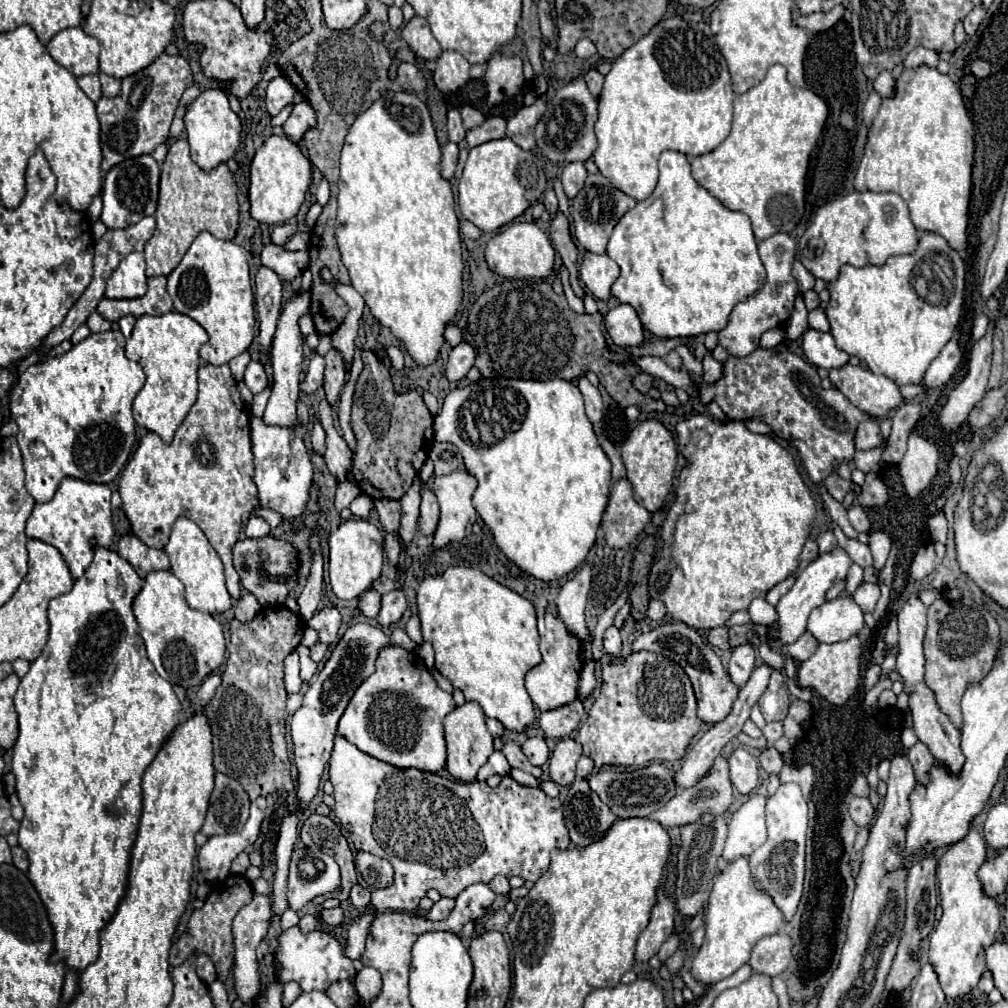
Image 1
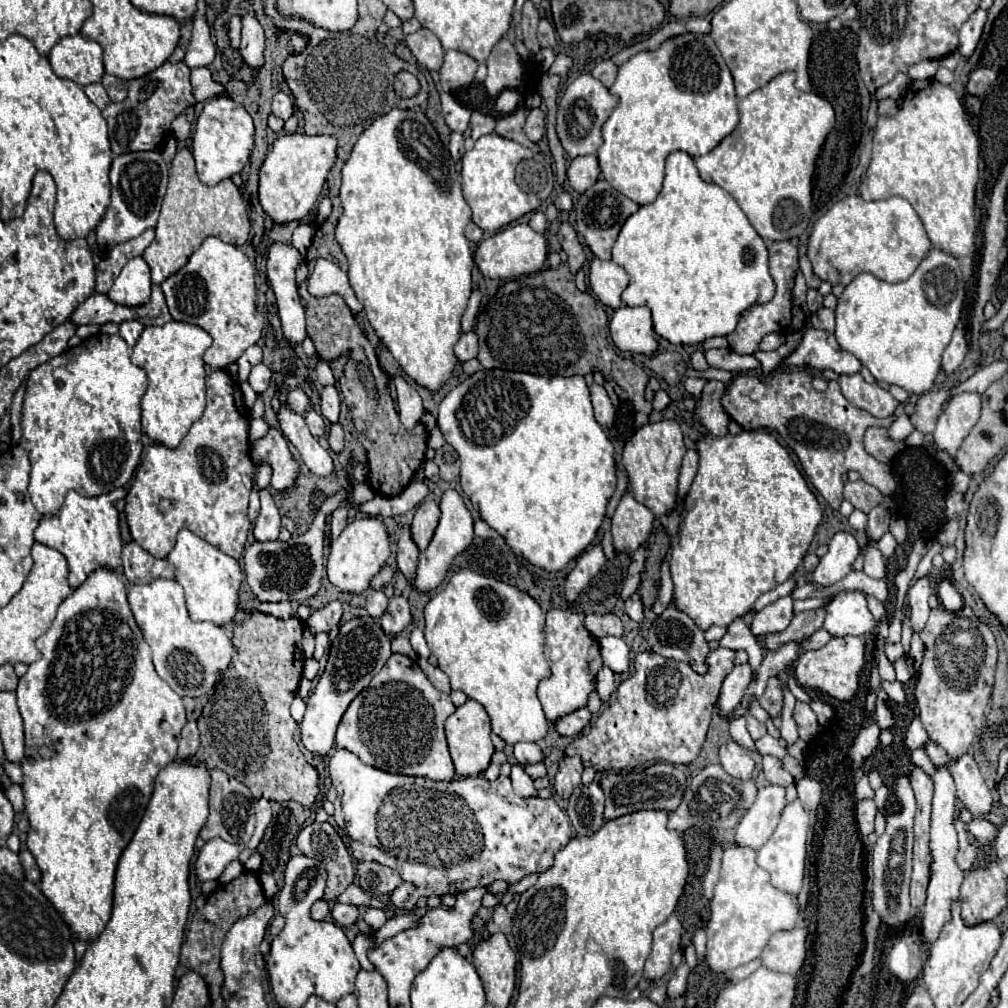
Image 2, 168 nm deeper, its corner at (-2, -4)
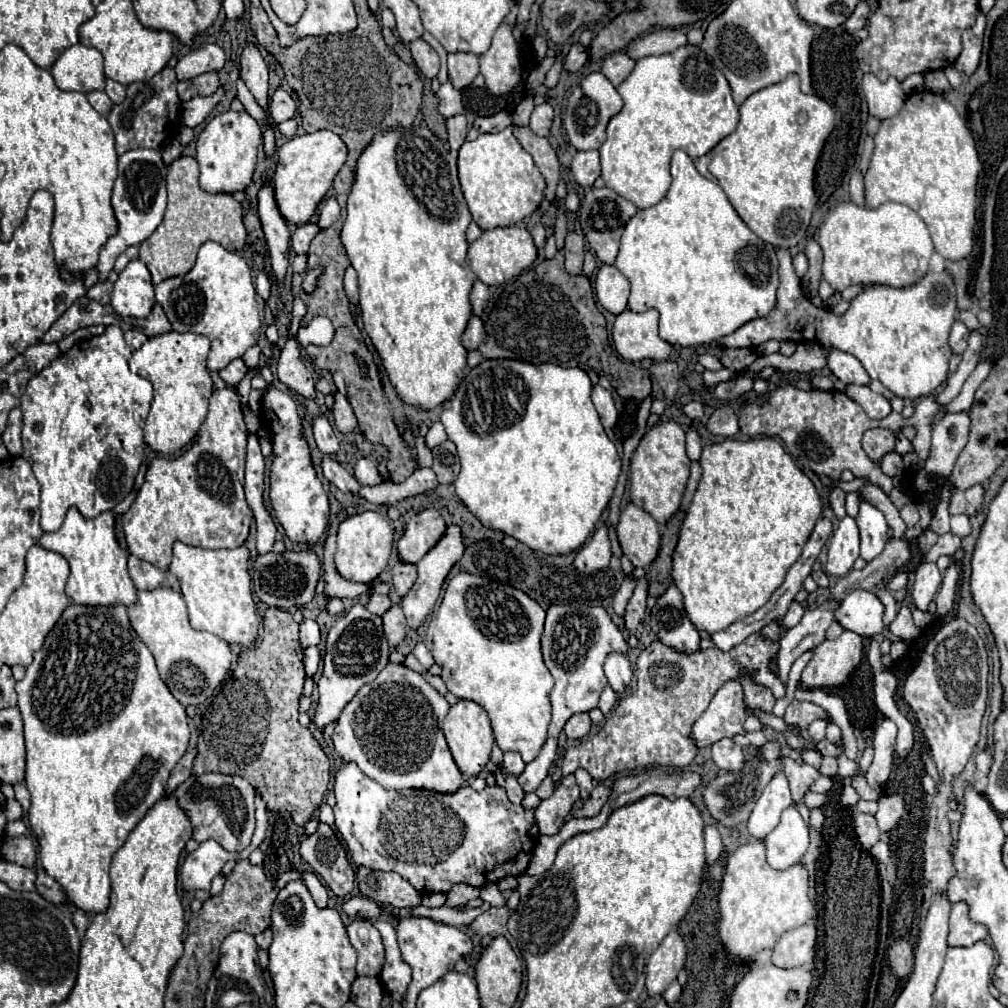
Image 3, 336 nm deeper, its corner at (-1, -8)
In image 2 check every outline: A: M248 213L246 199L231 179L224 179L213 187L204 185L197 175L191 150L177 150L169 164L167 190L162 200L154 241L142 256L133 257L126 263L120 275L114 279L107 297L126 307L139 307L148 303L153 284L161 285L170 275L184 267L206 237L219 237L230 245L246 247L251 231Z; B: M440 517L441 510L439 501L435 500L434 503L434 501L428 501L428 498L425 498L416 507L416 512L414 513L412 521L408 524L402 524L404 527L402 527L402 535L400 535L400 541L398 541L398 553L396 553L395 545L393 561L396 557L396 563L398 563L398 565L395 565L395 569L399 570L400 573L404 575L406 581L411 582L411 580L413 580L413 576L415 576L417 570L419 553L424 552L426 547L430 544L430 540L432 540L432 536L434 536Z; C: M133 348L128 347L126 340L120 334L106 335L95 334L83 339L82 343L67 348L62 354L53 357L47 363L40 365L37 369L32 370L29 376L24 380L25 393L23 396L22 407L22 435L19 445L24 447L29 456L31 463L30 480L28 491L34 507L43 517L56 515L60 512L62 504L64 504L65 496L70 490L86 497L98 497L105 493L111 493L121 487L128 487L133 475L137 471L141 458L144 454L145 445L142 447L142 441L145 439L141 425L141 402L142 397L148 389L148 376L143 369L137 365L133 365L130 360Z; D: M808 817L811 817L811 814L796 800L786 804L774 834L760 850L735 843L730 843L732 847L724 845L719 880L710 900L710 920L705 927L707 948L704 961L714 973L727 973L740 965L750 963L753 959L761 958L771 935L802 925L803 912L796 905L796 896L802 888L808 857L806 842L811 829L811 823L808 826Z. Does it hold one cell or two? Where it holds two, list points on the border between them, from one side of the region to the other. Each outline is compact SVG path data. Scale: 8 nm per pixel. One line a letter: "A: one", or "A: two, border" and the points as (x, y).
A: two, border (142, 256), (150, 270), (150, 282), (152, 284)
B: two, border (408, 524), (411, 538), (420, 551)
C: one
D: two, border (757, 850), (756, 862), (769, 874), (770, 881), (777, 888), (786, 890), (795, 896)

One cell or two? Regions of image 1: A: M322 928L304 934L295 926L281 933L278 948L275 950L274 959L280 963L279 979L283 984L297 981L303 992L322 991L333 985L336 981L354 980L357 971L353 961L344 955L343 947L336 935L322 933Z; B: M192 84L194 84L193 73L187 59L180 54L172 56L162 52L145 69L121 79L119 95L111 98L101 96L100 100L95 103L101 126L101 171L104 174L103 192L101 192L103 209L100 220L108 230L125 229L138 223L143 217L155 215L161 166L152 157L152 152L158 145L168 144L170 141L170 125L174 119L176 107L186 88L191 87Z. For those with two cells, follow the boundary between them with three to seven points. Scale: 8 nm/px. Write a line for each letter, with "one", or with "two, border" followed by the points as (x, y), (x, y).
A: one
B: two, border (151, 154), (140, 154), (132, 158), (125, 158), (115, 164), (104, 175)

